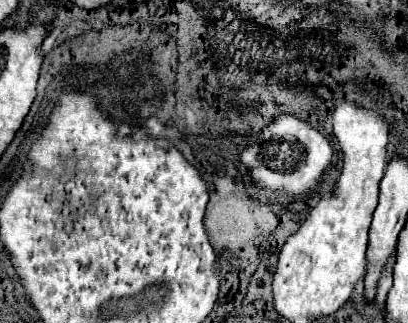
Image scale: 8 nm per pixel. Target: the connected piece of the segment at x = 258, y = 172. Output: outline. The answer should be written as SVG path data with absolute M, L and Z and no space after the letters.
M279 115L273 125L253 137L251 145L243 149L241 163L249 169L251 179L257 185L271 191L283 189L287 193L301 195L319 183L321 175L331 163L331 157L333 151L327 137L323 137L317 129L313 129L309 123L301 121L295 115Z

